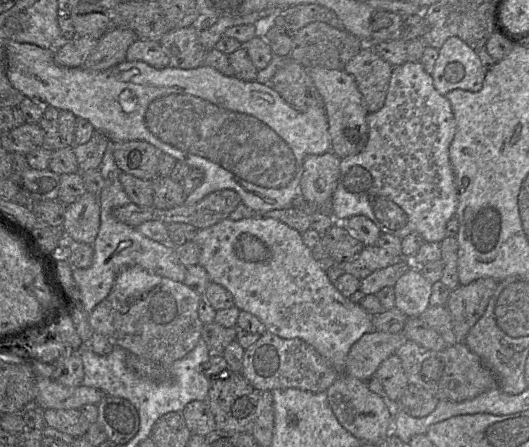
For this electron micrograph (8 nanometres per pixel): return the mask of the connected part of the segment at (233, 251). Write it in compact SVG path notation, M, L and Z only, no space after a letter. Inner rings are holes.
M253 216L235 221L227 218L206 229L199 229L192 241L200 248L199 264L206 270L211 282L226 288L232 294L237 308L255 315L265 325L266 332L276 334L284 339L304 340L341 373L346 369L346 359L351 346L364 334L374 331L372 316L360 304L352 302L335 288L329 280L326 268L313 258L311 249L304 244L301 233L277 219Z

